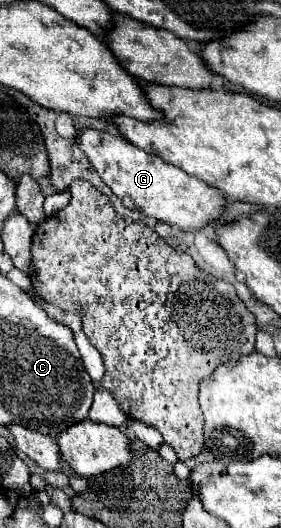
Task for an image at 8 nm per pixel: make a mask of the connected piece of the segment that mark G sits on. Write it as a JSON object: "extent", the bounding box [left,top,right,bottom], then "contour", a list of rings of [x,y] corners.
{"extent":[78,129,228,231],"contour":[[[82,129],[78,131],[78,143],[88,155],[90,163],[104,179],[108,187],[128,209],[142,211],[162,223],[178,227],[182,231],[198,231],[212,223],[222,221],[228,199],[224,193],[194,175],[184,173],[180,167],[166,163],[158,155],[146,153],[144,149],[132,145],[122,135],[112,135],[108,131]]]}

